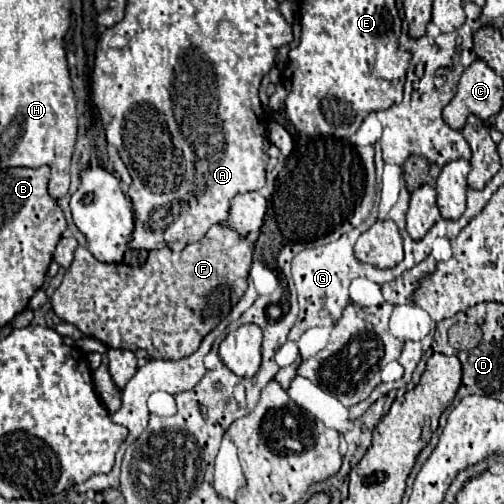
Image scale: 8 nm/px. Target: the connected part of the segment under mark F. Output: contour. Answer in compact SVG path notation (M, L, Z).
M222 224L212 226L202 240L180 252L152 250L140 268L100 262L88 248L78 246L70 270L52 296L52 310L60 320L78 326L84 336L92 336L108 348L132 352L144 348L150 358L180 360L194 354L204 336L240 300L250 262L248 240Z

